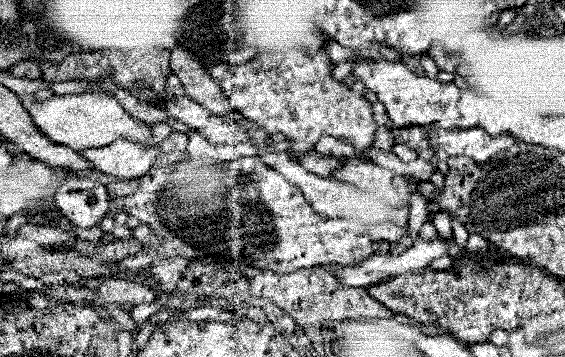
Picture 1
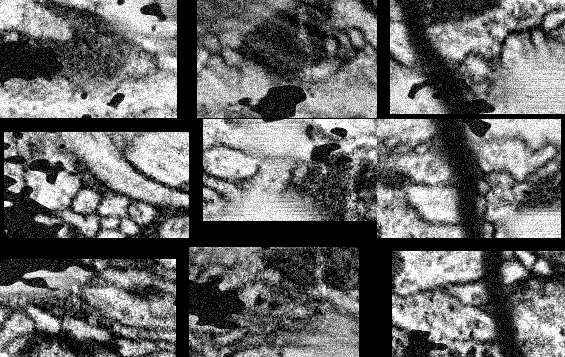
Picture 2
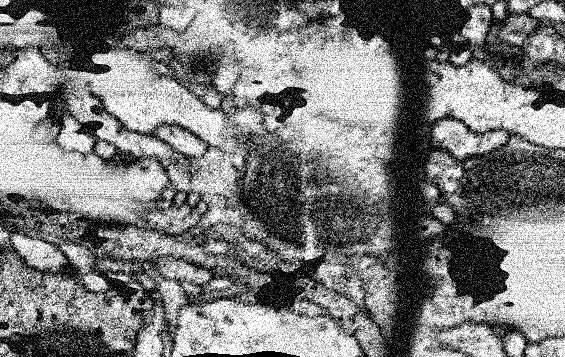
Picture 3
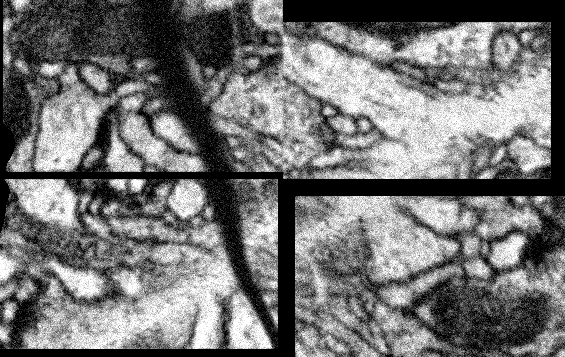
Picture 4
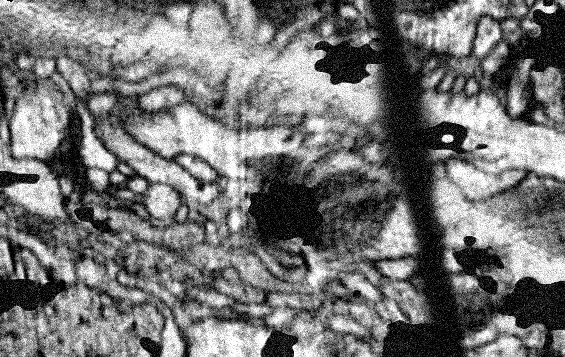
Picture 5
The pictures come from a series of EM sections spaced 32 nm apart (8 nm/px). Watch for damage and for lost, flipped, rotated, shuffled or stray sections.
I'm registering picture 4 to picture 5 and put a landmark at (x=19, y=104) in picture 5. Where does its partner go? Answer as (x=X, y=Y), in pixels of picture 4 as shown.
(x=46, y=111)

